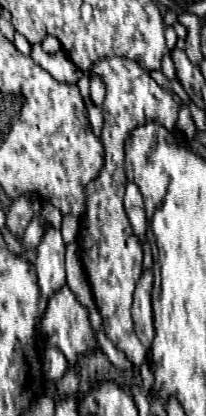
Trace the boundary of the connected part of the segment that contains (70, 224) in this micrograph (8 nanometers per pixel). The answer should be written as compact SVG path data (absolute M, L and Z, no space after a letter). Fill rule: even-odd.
M66 215L64 221L62 221L62 235L64 235L64 241L66 241L66 243L74 241L76 233L78 233L78 219L74 219L72 215Z

